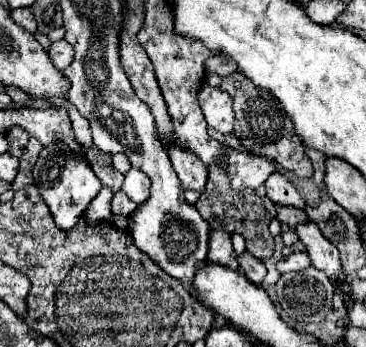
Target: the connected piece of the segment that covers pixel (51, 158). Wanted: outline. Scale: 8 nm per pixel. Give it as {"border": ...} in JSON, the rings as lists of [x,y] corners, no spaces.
{"border":[[[60,142],[42,148],[32,172],[34,172],[34,184],[38,186],[44,202],[50,206],[56,226],[62,226],[62,230],[70,230],[70,226],[78,222],[86,206],[96,198],[96,194],[102,188],[102,182],[94,174],[90,162],[80,154],[72,154],[72,150]]]}

